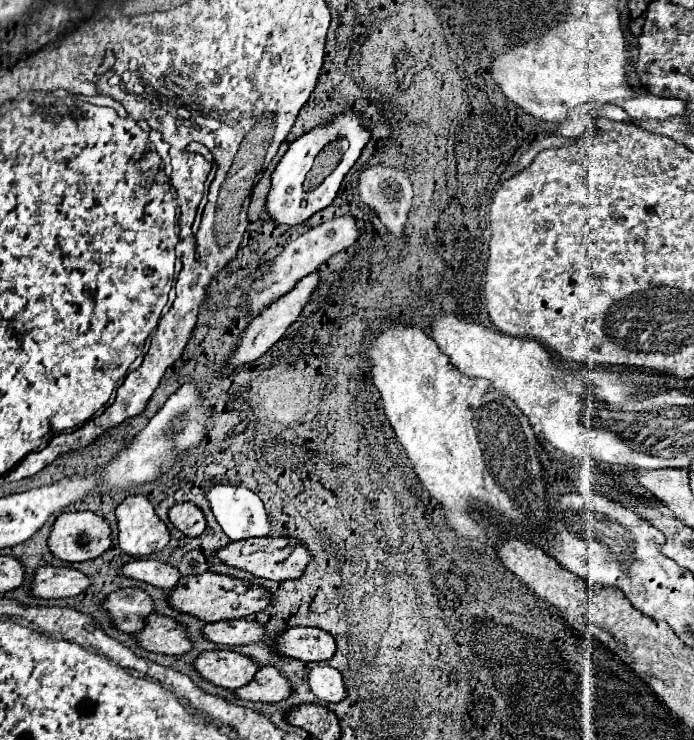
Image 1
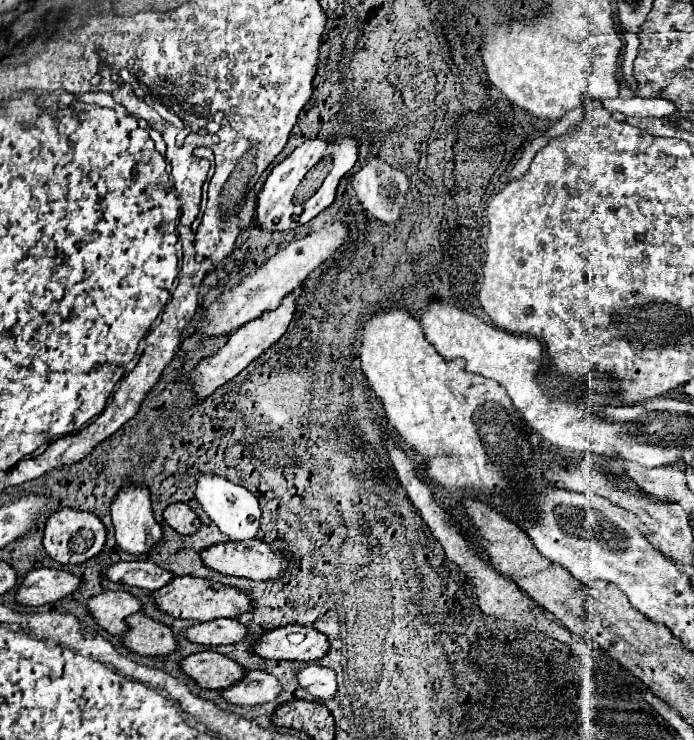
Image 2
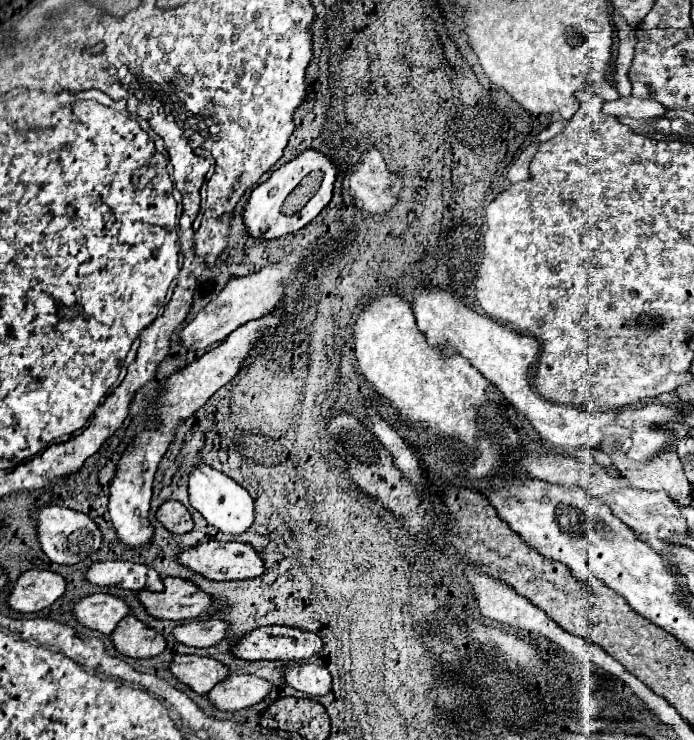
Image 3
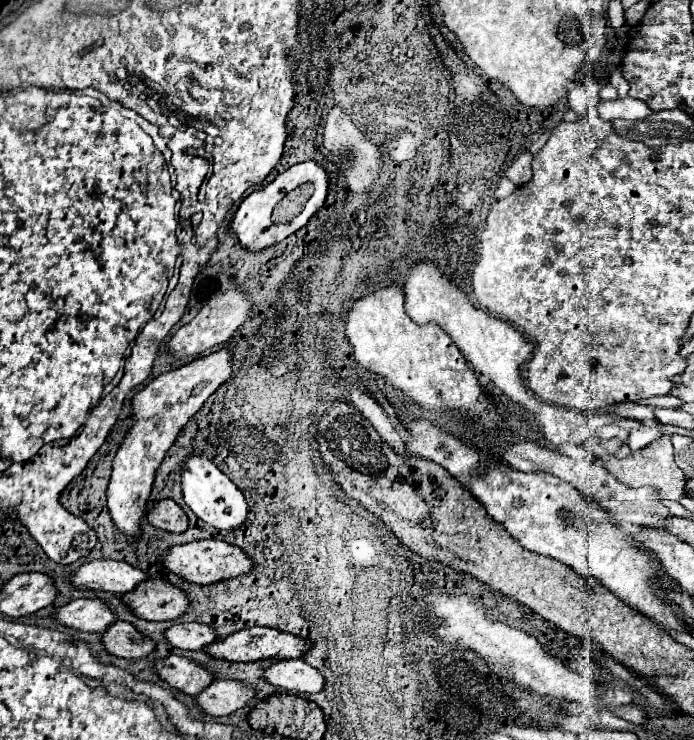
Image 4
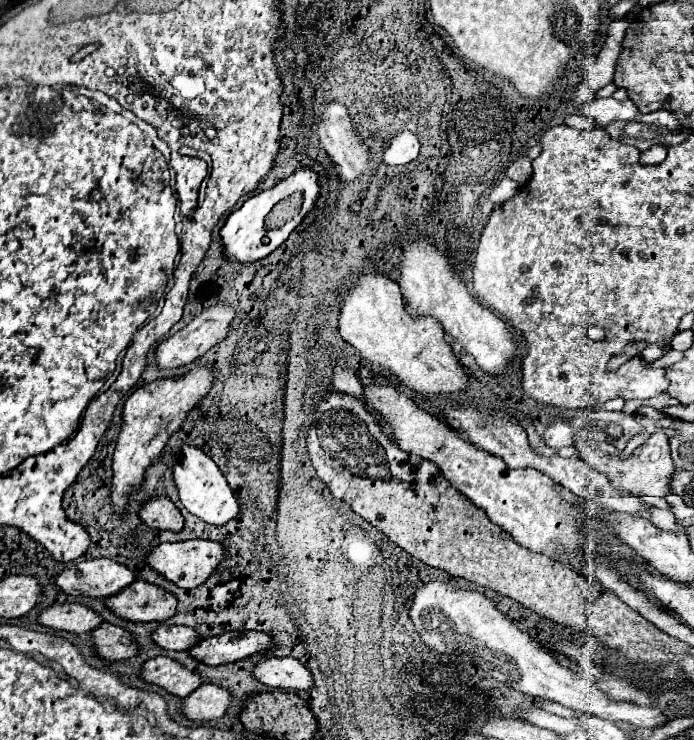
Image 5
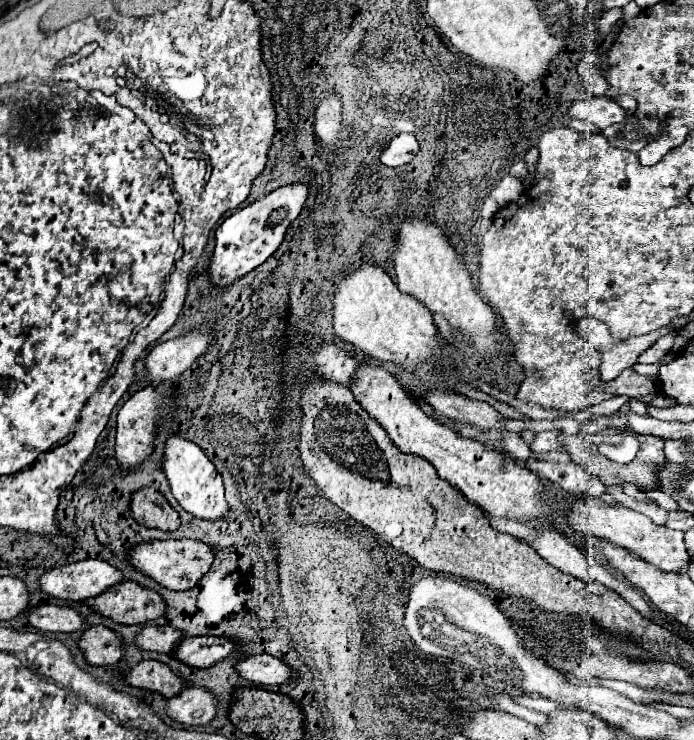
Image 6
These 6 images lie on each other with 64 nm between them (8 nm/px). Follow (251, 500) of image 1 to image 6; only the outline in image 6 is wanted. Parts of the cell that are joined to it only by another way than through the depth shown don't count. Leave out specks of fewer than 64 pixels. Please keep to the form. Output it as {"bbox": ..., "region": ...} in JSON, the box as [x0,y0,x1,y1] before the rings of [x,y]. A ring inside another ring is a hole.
{"bbox":[160,434,228,520],"region":[[[170,434],[164,444],[164,458],[162,458],[160,466],[162,466],[162,472],[166,474],[172,496],[186,512],[190,512],[192,516],[198,516],[198,518],[206,518],[206,520],[222,518],[228,512],[228,506],[224,500],[222,478],[216,472],[214,464],[200,450],[200,446],[186,440],[184,436]]]}

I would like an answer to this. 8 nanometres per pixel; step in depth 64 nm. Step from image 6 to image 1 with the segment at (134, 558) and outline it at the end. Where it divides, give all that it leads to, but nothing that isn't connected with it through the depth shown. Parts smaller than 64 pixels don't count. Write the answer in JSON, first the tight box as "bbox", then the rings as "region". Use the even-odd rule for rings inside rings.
{"bbox":[214,538,312,580],"region":[[[260,538],[260,540],[228,542],[214,556],[230,568],[240,568],[240,570],[246,570],[258,578],[268,578],[268,580],[300,578],[304,574],[306,564],[312,558],[308,554],[308,550],[296,538]]]}

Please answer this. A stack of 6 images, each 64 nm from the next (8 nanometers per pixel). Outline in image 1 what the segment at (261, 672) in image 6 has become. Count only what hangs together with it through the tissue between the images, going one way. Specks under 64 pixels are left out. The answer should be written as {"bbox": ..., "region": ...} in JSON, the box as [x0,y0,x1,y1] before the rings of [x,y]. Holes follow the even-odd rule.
{"bbox":[308,666,346,702],"region":[[[314,666],[308,672],[308,686],[324,702],[340,702],[346,696],[342,674],[330,666]]]}

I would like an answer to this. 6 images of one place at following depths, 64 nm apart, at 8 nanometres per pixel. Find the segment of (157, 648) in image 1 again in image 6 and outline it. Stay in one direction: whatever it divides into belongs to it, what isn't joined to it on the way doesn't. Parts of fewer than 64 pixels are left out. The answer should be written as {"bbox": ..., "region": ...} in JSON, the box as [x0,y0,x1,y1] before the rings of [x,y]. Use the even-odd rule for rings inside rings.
{"bbox":[78,626,122,666],"region":[[[104,626],[86,628],[78,640],[78,648],[90,666],[112,666],[122,658],[120,638]]]}

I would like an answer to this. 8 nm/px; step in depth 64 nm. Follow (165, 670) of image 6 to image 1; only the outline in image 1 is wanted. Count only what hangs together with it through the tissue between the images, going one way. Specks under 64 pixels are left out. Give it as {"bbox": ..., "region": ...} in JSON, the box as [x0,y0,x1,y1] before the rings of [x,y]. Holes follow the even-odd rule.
{"bbox":[192,650,258,690],"region":[[[212,650],[212,652],[202,652],[192,666],[198,670],[198,674],[222,688],[236,690],[256,674],[258,666],[236,652],[224,652],[224,650]]]}

